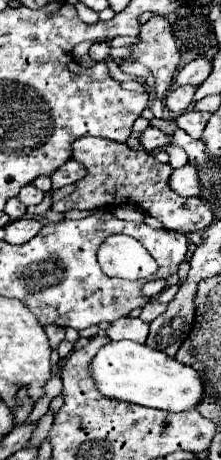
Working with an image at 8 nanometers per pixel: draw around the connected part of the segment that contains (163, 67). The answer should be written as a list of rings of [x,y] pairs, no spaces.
[[[153,16],[143,28],[141,28],[141,34],[139,34],[141,42],[137,42],[133,46],[133,50],[129,48],[111,48],[109,56],[111,58],[135,58],[137,62],[145,64],[153,76],[155,76],[155,94],[165,100],[165,94],[171,86],[171,80],[173,80],[173,74],[177,72],[177,64],[179,64],[179,50],[177,50],[177,44],[175,44],[175,38],[171,34],[171,24],[165,16]]]

